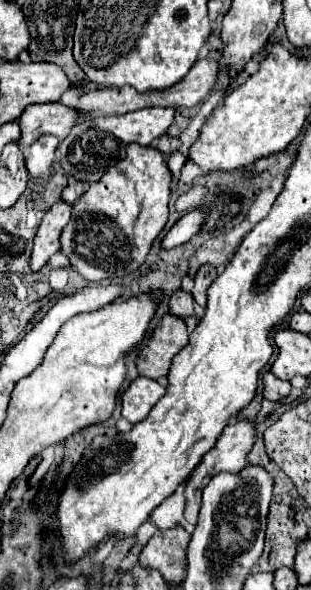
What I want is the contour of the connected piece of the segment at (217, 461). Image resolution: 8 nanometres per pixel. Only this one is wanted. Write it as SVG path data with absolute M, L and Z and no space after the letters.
M231 421L221 437L217 439L215 447L203 457L201 465L193 471L191 479L187 481L187 487L185 487L185 521L187 521L187 529L193 529L197 525L197 515L199 515L199 507L201 507L201 495L203 495L203 489L207 487L209 479L221 471L229 471L229 473L241 473L241 469L245 467L247 463L247 453L251 451L255 443L255 425L253 421Z

